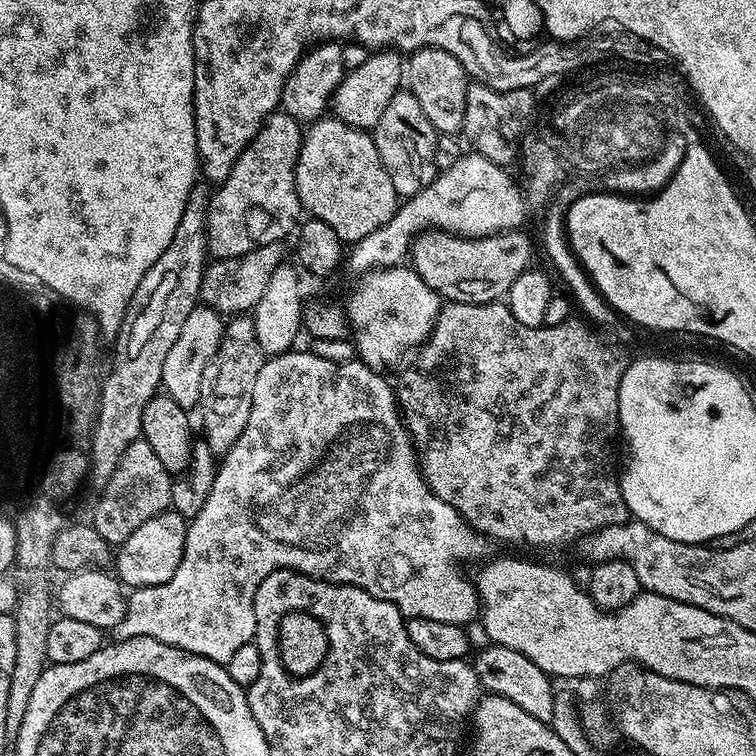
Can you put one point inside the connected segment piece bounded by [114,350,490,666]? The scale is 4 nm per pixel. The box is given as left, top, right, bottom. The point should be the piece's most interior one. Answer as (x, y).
(325, 480)

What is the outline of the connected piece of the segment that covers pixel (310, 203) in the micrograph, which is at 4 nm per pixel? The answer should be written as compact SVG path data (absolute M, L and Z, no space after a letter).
M321 118L309 128L303 133L303 144L297 158L296 184L301 209L326 222L326 226L334 226L334 234L345 242L355 242L366 238L366 234L374 234L374 230L390 222L398 207L398 197L394 182L390 182L390 174L386 174L386 166L382 166L373 133L335 118Z

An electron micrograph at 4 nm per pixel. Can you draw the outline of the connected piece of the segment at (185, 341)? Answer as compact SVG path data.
M197 306L190 310L178 338L174 338L174 346L170 346L170 354L166 354L166 362L162 362L162 378L160 383L163 391L178 406L186 410L192 410L199 405L202 394L202 374L206 374L206 366L214 358L214 354L220 349L220 343L224 341L224 326L226 320L221 313L211 306Z

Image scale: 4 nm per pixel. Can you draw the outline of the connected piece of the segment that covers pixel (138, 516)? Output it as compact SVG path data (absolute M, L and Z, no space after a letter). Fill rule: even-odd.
M143 438L130 442L110 478L110 482L99 493L96 509L92 512L90 523L102 534L107 544L119 546L150 518L169 511L172 507L173 473L162 466L158 454L150 447L150 442Z

